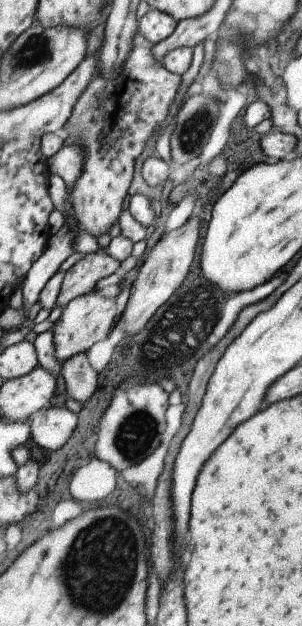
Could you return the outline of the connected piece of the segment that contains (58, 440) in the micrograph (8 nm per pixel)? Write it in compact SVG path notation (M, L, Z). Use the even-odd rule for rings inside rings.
M47 407L32 413L27 421L35 445L50 452L59 449L69 439L77 416L67 408Z

